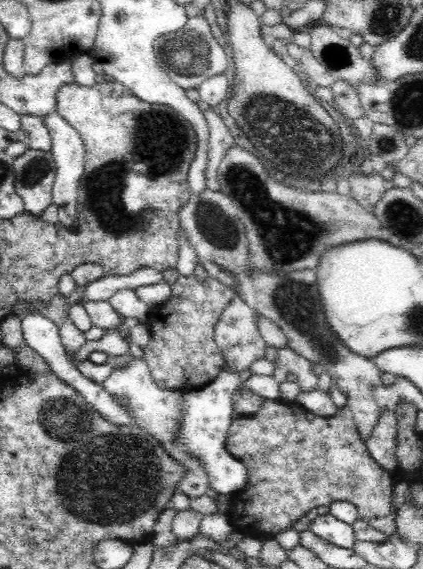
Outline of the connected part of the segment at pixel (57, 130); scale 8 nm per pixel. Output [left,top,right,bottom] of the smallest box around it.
[42,110,85,228]

